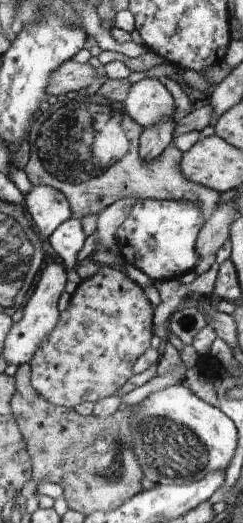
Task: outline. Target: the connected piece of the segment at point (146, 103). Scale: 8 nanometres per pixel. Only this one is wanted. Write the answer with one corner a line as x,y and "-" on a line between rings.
143,78
132,85
124,107
145,129
173,121
177,113
175,97
157,78

